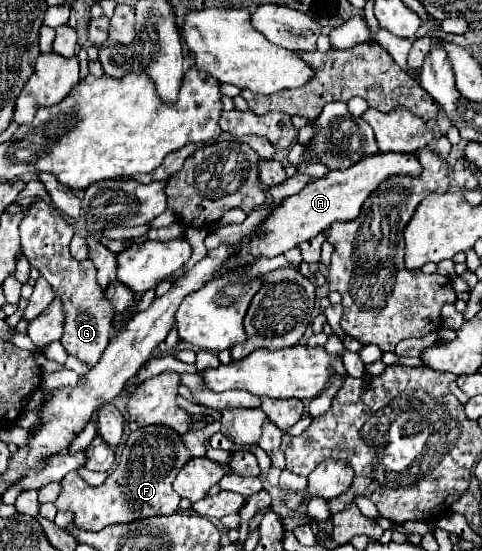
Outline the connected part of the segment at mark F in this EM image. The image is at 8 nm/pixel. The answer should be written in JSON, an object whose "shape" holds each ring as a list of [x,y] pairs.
{"shape":[[[149,425],[147,431],[137,429],[129,433],[117,469],[111,471],[103,485],[87,485],[75,471],[71,471],[63,477],[63,481],[59,481],[61,493],[55,505],[59,511],[71,511],[75,525],[83,531],[101,531],[107,525],[131,523],[155,515],[171,515],[177,511],[181,501],[171,483],[189,459],[189,449],[173,429],[157,425]]]}

